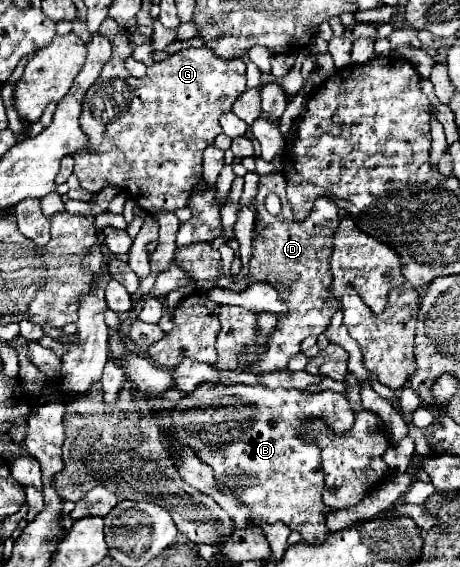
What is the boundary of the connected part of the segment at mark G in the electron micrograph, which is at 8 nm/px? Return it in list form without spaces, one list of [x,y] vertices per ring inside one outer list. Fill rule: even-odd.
[[[111,18],[101,24],[98,34],[116,45],[110,60],[104,64],[98,80],[88,88],[80,128],[88,136],[88,146],[74,154],[74,174],[80,186],[92,194],[102,190],[102,184],[120,186],[144,212],[156,216],[158,212],[176,212],[186,206],[192,186],[202,178],[202,152],[222,132],[218,118],[232,108],[232,102],[246,90],[246,64],[242,60],[220,62],[212,56],[212,50],[188,48],[156,62],[148,68],[148,76],[132,78],[124,68],[124,58],[132,54],[129,45],[130,33]]]

